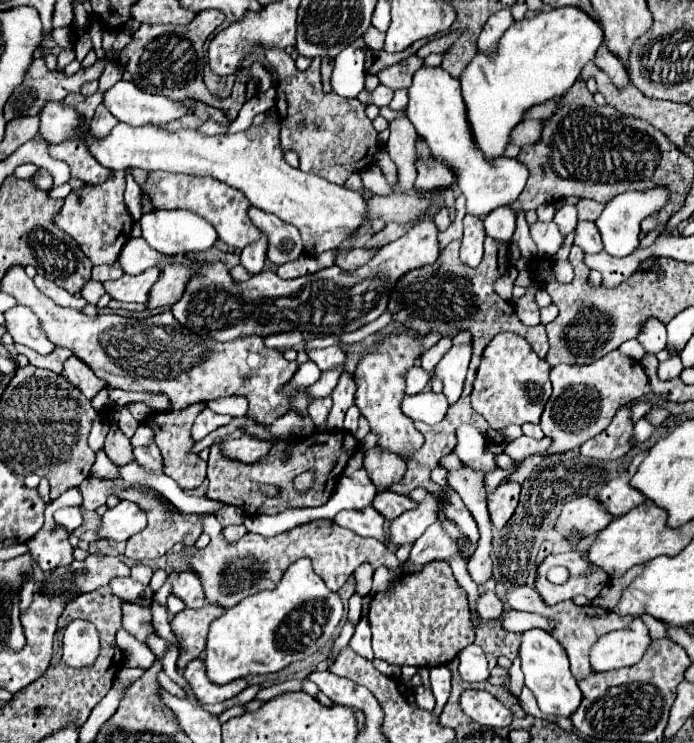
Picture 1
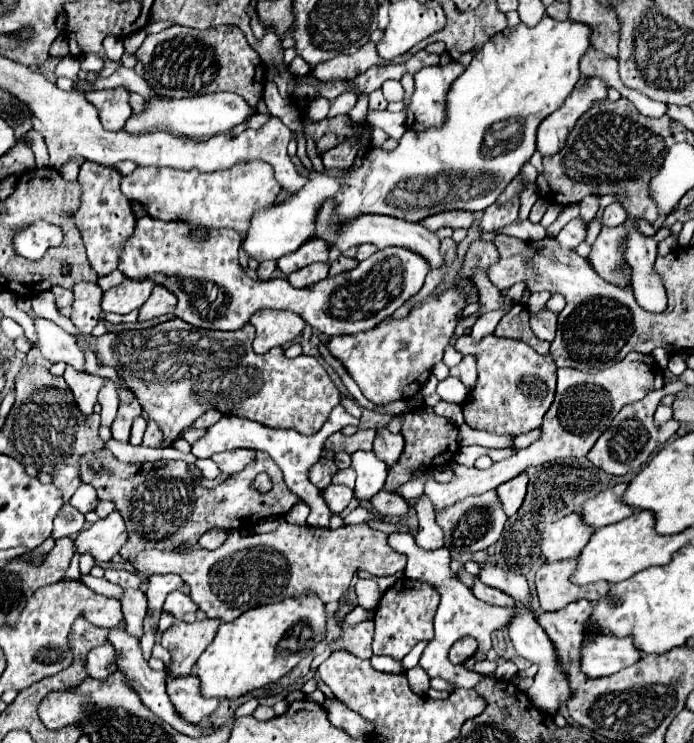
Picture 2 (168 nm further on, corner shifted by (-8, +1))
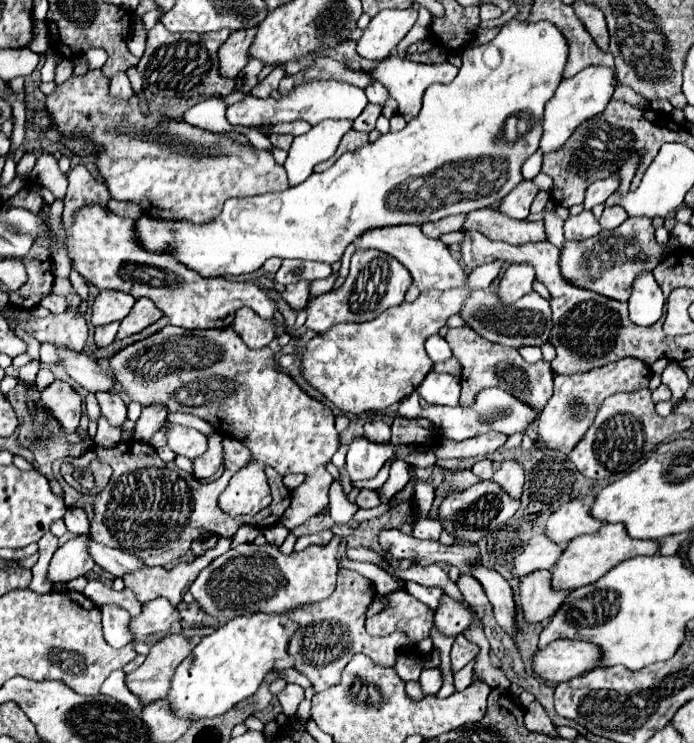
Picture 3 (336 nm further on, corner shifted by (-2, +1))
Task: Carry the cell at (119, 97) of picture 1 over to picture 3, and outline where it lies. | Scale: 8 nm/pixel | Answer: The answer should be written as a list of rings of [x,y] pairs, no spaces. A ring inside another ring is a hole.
[[[311,80],[311,82],[299,84],[291,94],[283,94],[279,100],[273,100],[273,98],[261,100],[255,96],[245,96],[245,100],[227,108],[227,122],[231,126],[261,126],[261,124],[307,120],[311,126],[315,126],[325,118],[355,120],[365,106],[367,106],[365,90],[357,86],[349,86],[337,80]]]

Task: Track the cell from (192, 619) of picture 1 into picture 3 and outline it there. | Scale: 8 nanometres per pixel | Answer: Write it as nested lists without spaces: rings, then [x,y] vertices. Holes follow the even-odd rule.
[[[167,634],[151,646],[147,660],[131,674],[127,674],[127,686],[135,692],[143,704],[151,704],[169,694],[171,676],[177,670],[177,664],[189,656],[193,642],[185,640],[181,634]]]

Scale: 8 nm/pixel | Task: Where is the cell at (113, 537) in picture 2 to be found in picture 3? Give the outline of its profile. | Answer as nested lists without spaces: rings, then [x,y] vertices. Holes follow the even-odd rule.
[[[81,534],[81,536],[67,540],[63,546],[57,548],[49,564],[51,582],[73,580],[77,576],[89,574],[95,568],[95,560],[87,552],[89,540],[91,540],[89,534]]]

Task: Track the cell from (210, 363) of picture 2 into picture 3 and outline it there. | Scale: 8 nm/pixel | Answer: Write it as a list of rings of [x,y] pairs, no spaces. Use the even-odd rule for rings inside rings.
[[[165,326],[153,336],[133,342],[123,350],[115,352],[109,358],[109,366],[115,370],[115,378],[121,384],[123,392],[139,404],[165,404],[167,412],[187,412],[199,416],[213,424],[217,432],[249,446],[253,460],[249,466],[241,468],[225,488],[219,498],[219,504],[229,514],[255,514],[261,508],[269,506],[269,484],[263,468],[269,464],[279,474],[303,472],[307,474],[305,482],[291,493],[291,503],[286,510],[286,519],[282,524],[293,530],[308,519],[323,512],[327,506],[327,492],[333,476],[325,470],[325,464],[339,450],[341,442],[335,430],[335,416],[331,408],[299,388],[299,384],[287,374],[277,370],[275,354],[269,346],[261,350],[251,350],[231,328],[223,330],[185,330],[177,326]]]

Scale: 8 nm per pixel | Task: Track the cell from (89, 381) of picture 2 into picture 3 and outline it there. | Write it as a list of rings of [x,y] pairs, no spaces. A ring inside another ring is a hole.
[[[53,380],[49,388],[41,392],[41,406],[51,410],[67,432],[77,430],[81,420],[83,396],[71,384],[63,380]]]

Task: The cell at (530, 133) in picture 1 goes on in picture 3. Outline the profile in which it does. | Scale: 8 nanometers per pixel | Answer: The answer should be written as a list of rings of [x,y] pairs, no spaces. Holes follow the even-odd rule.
[[[589,66],[589,68],[581,70],[577,76],[565,78],[559,84],[559,88],[555,90],[553,98],[545,104],[545,118],[542,122],[543,134],[539,150],[543,154],[555,152],[557,148],[561,148],[567,142],[567,138],[573,134],[573,130],[583,120],[593,118],[595,114],[601,114],[613,96],[613,80],[615,80],[615,72],[605,66]]]

